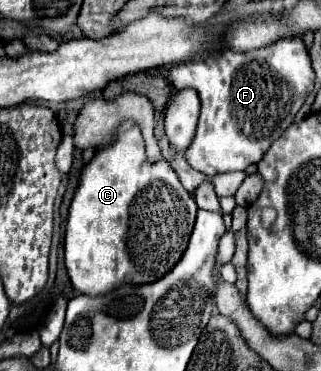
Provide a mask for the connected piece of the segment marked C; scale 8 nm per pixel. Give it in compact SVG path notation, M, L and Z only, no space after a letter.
M125 123L125 127L121 127L121 139L117 139L113 147L97 151L85 165L69 207L65 229L65 265L73 289L83 295L105 295L127 283L147 285L165 277L181 261L187 249L195 215L195 199L181 187L169 163L149 163L139 127L135 123Z

